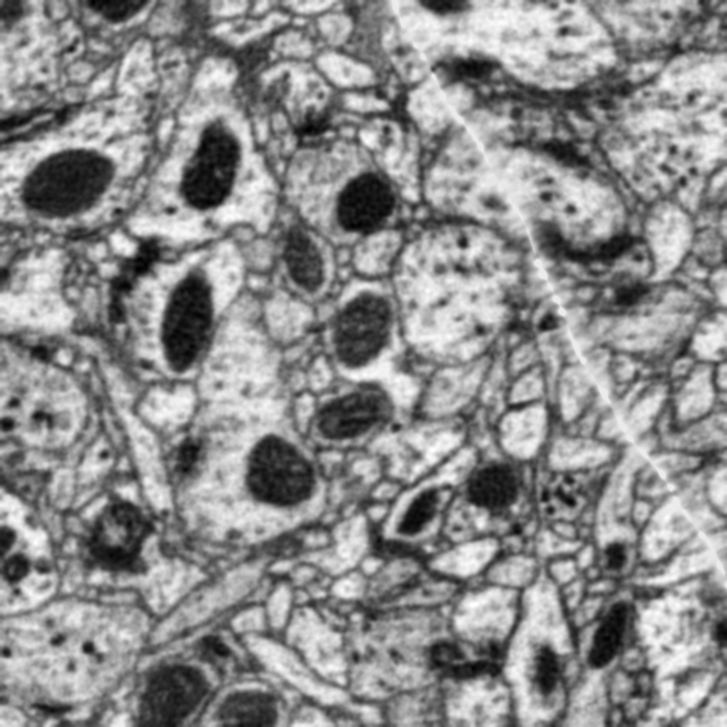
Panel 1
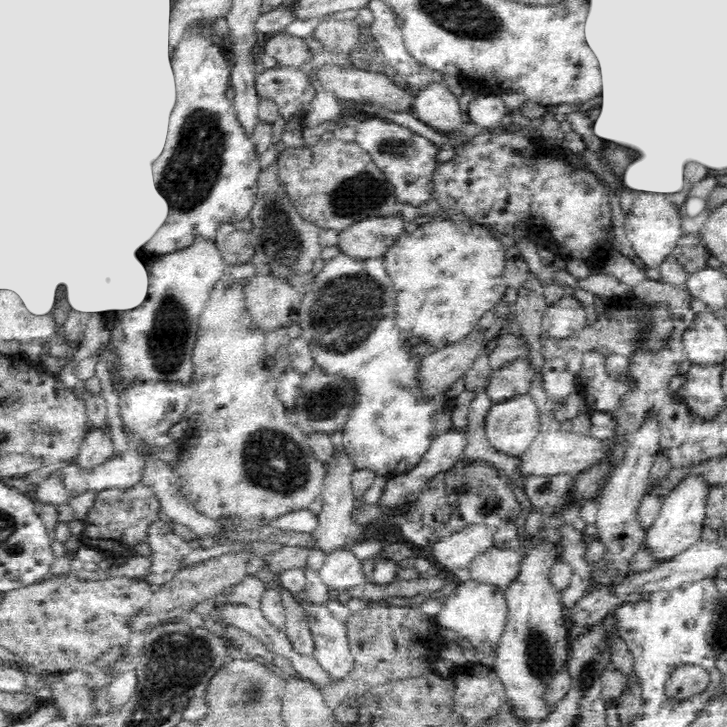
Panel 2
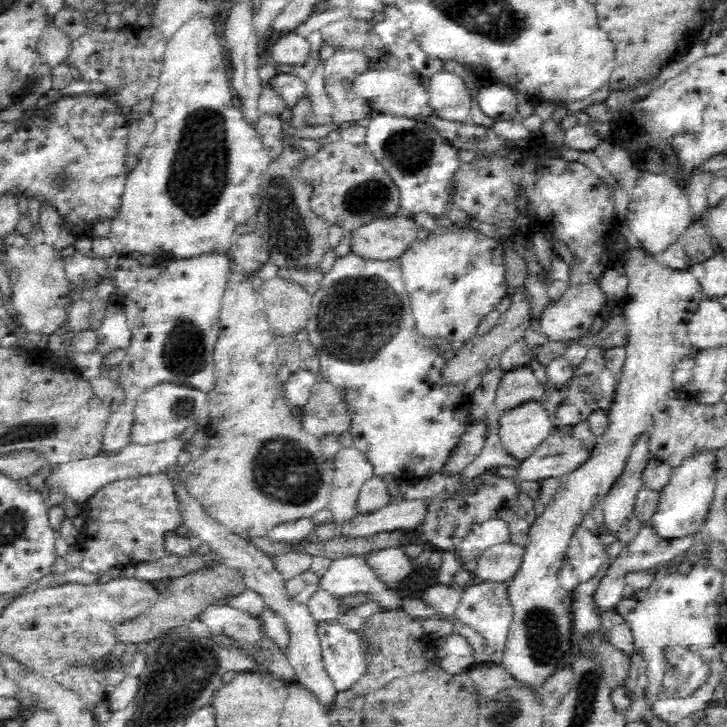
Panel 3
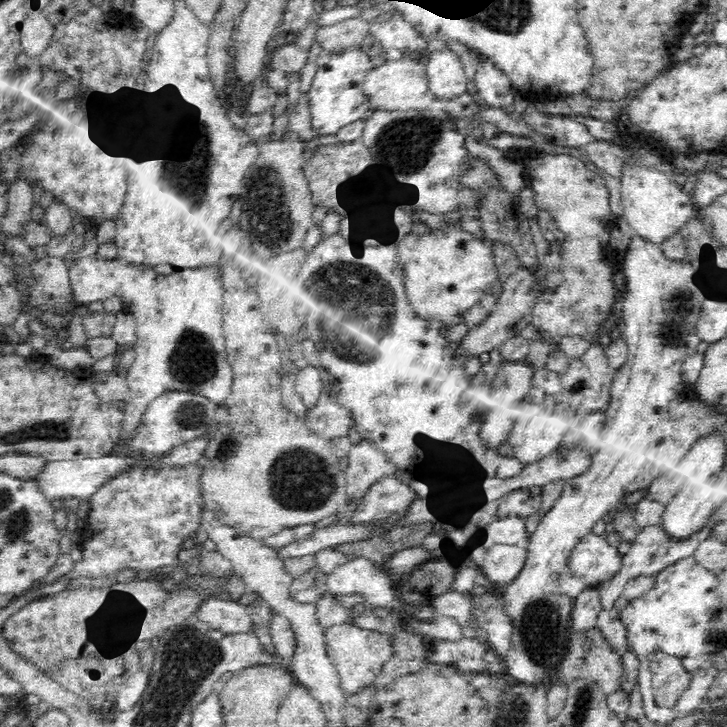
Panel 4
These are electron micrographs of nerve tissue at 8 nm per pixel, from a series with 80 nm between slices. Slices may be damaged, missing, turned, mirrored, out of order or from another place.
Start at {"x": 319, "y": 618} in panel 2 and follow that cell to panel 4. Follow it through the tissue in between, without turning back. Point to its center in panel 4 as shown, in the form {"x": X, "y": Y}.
{"x": 359, "y": 654}

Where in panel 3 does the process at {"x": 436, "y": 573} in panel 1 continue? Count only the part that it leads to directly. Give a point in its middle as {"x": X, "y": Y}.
{"x": 497, "y": 532}

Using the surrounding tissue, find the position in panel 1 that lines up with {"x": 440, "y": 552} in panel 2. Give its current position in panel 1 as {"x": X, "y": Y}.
{"x": 454, "y": 560}

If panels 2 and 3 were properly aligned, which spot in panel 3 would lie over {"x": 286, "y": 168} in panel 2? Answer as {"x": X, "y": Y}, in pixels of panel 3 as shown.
{"x": 292, "y": 171}

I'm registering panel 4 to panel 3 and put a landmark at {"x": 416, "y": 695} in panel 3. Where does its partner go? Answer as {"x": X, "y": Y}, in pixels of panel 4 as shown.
{"x": 424, "y": 697}

